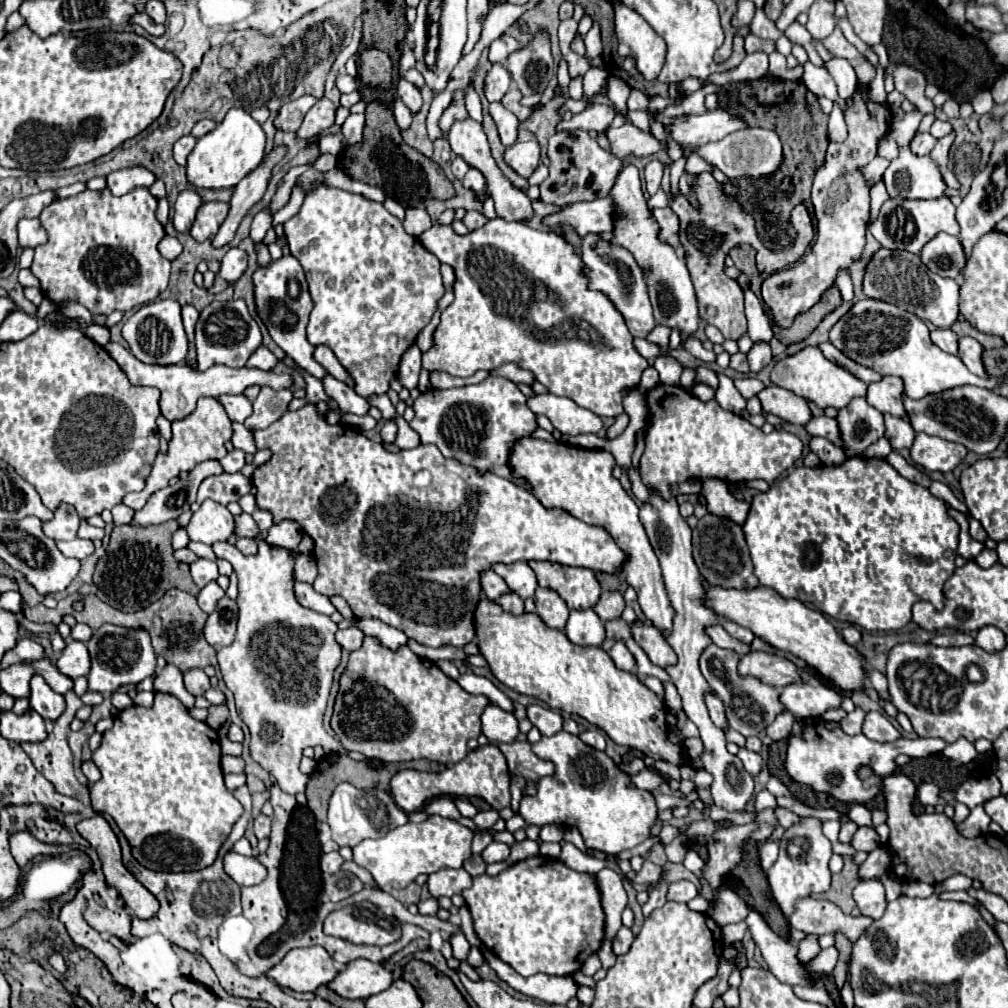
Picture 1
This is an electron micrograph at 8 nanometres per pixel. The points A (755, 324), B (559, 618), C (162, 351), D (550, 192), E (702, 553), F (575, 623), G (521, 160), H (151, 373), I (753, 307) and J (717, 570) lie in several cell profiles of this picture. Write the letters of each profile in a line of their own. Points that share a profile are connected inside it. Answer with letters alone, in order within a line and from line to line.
A I
B
C
D
E J
F
G
H

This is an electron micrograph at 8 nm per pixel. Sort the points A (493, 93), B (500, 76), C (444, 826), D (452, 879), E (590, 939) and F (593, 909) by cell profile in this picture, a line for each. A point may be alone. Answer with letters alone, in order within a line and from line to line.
A B
C
D
E F

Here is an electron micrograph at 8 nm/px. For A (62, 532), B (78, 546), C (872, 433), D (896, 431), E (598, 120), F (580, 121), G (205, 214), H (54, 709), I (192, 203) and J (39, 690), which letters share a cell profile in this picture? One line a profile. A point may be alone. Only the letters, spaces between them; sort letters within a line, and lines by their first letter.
A
B
C
D
E F
G
H J
I

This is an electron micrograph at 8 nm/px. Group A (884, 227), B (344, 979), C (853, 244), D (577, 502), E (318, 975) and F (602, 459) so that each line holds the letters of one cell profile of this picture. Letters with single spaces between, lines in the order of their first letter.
A
B
C
D F
E

